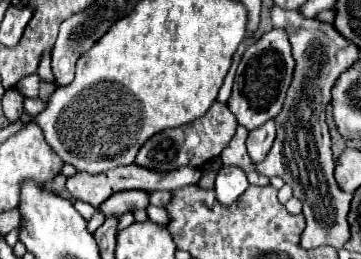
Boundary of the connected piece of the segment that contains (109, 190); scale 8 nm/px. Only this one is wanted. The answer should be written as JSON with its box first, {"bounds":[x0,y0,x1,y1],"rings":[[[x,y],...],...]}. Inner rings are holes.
{"bounds":[66,164,202,208],"rings":[[[130,164],[130,166],[118,166],[116,170],[108,170],[104,174],[78,172],[78,174],[74,174],[74,176],[68,178],[66,188],[68,188],[68,192],[72,194],[74,200],[82,200],[82,202],[88,202],[94,208],[98,208],[104,200],[108,200],[116,192],[124,192],[124,190],[146,190],[146,192],[152,192],[152,190],[168,190],[168,192],[172,192],[172,190],[178,190],[178,188],[184,188],[184,186],[190,186],[190,184],[198,184],[200,176],[202,176],[202,172],[198,168],[190,168],[190,166],[178,168],[174,172],[160,174],[160,172],[154,172],[154,170],[148,170],[148,168]]]}

